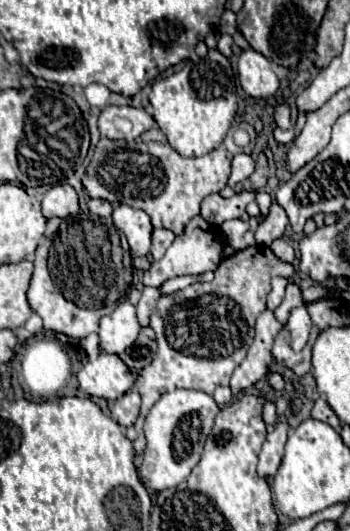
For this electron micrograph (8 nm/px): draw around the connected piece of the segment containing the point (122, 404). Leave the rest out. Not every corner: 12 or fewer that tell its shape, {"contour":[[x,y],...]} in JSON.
{"contour":[[138,391],[122,395],[112,417],[122,427],[132,427],[140,411]]}

